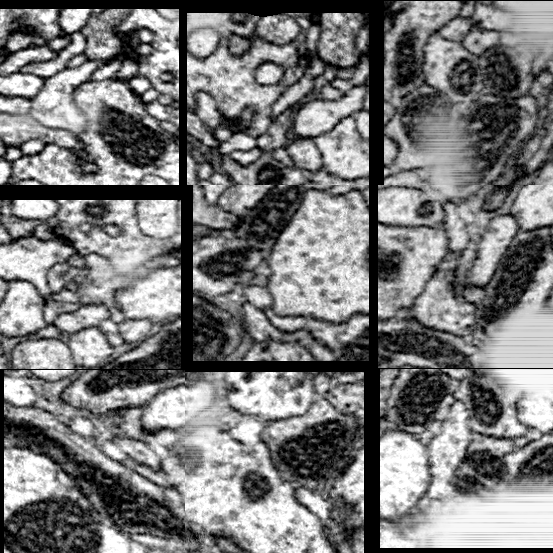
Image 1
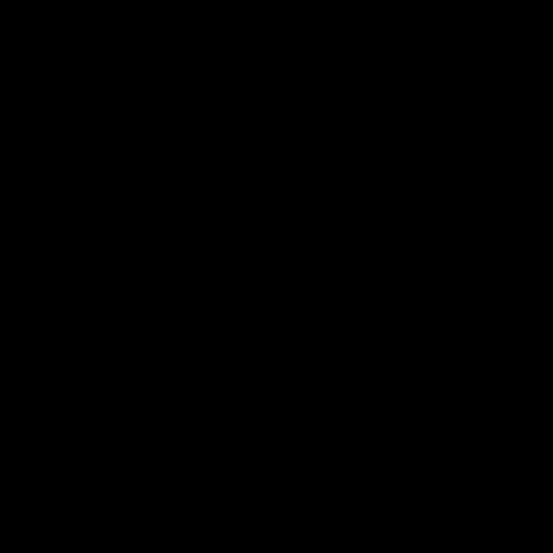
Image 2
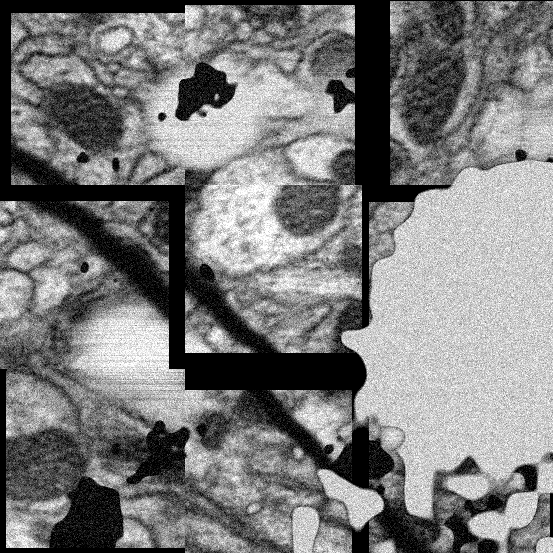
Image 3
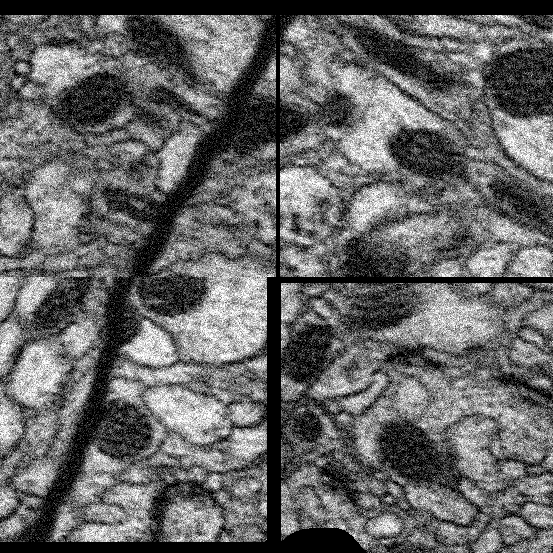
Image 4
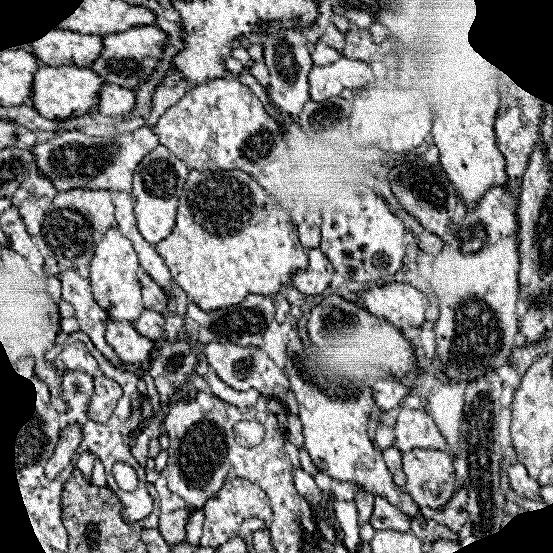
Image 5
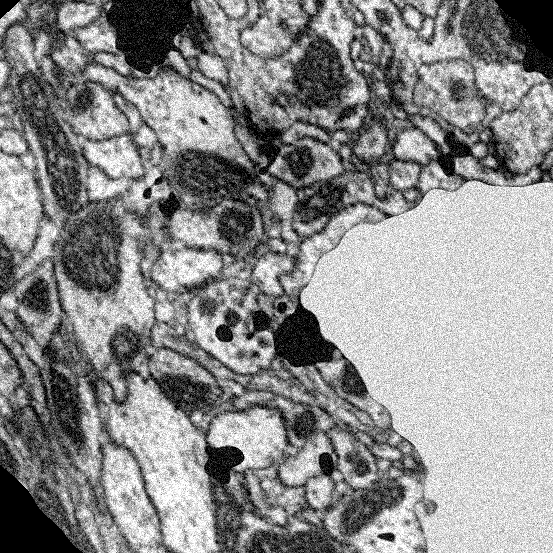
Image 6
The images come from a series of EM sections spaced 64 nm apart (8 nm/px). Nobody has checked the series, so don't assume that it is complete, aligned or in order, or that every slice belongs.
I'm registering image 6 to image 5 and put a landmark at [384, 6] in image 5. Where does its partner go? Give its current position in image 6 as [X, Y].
[282, 547]

